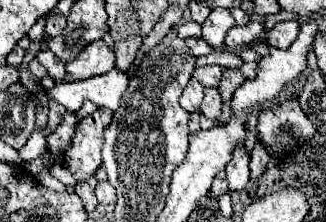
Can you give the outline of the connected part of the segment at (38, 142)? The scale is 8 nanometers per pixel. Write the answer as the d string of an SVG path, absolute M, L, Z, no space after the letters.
M38 129L38 131L34 131L34 135L26 141L26 145L18 153L20 153L22 161L30 161L34 157L40 157L44 151L46 151L46 135L44 135L44 129Z

